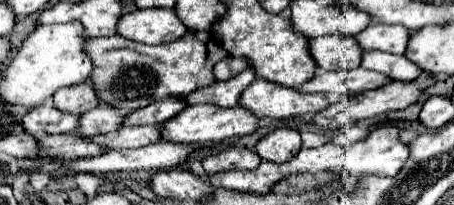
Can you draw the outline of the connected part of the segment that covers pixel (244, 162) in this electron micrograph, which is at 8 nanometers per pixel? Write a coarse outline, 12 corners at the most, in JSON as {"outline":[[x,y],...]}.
{"outline":[[222,147],[202,157],[206,173],[256,169],[248,147]]}

